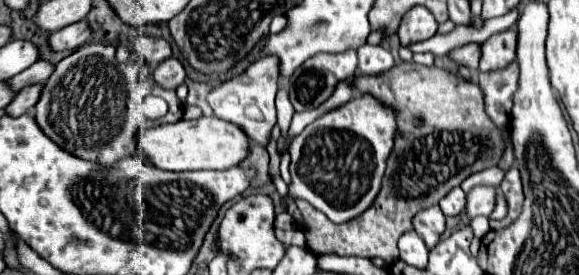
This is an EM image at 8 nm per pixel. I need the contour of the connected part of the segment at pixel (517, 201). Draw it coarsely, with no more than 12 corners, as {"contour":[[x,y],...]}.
{"contour":[[511,166],[501,182],[509,214],[499,222],[491,220],[491,230],[511,226],[523,208],[521,174]]}

